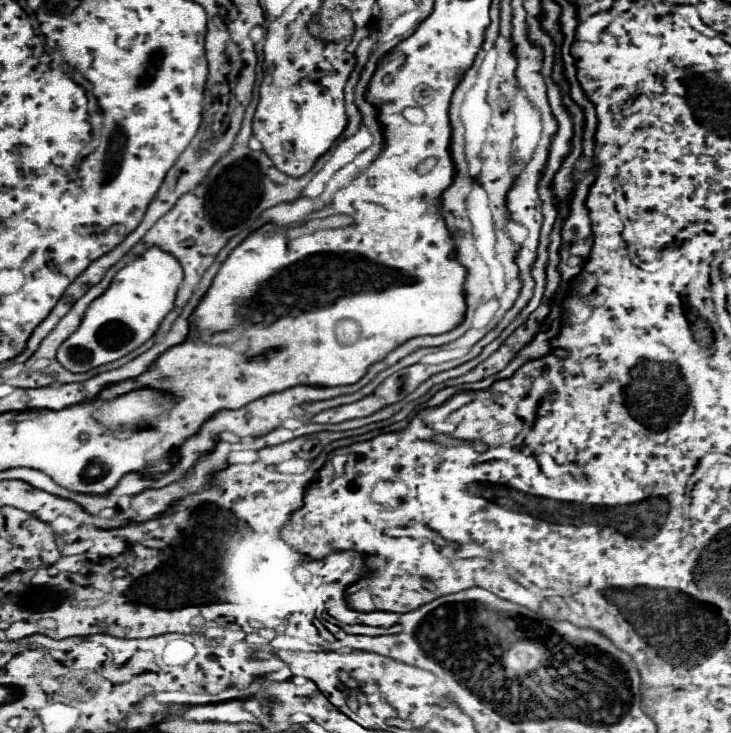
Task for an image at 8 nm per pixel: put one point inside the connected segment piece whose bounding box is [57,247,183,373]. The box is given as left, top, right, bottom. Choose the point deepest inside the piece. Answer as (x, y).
(141, 294)

